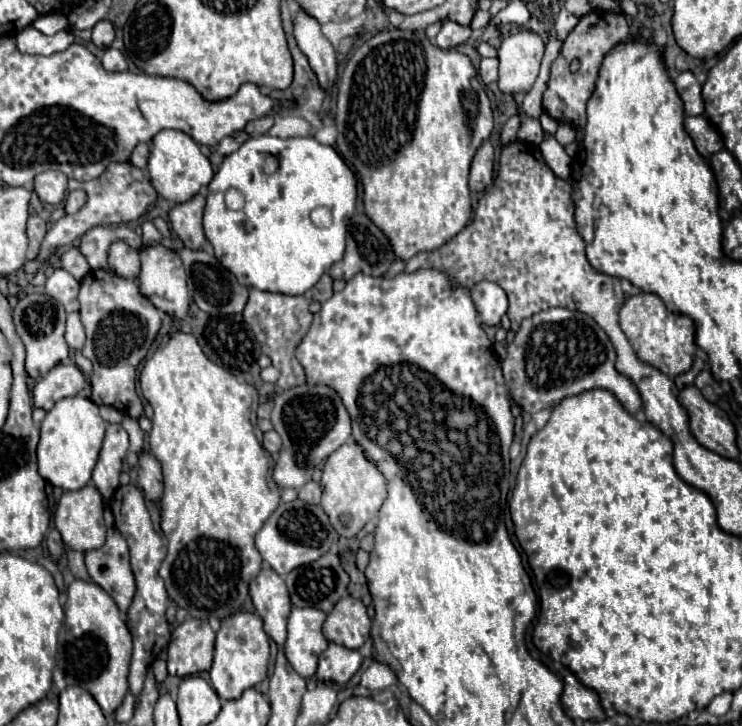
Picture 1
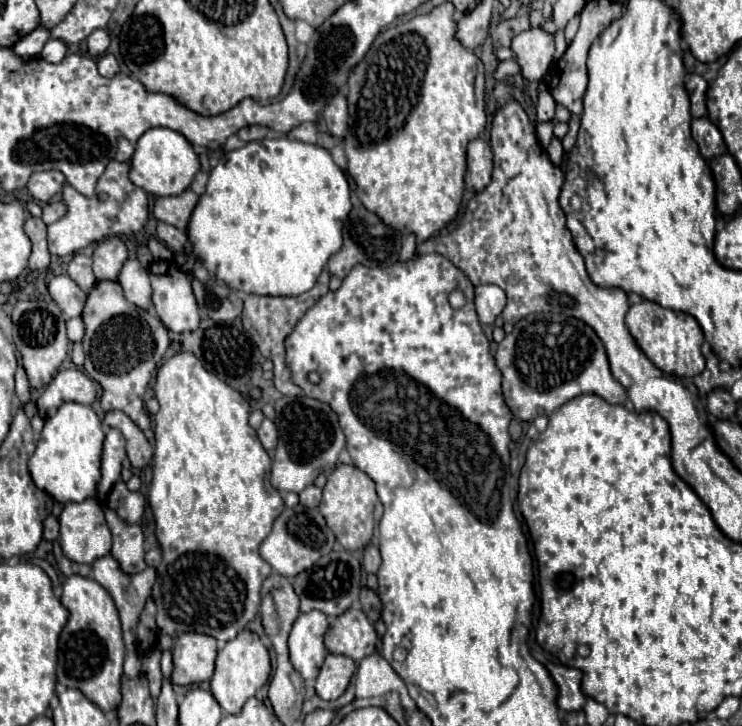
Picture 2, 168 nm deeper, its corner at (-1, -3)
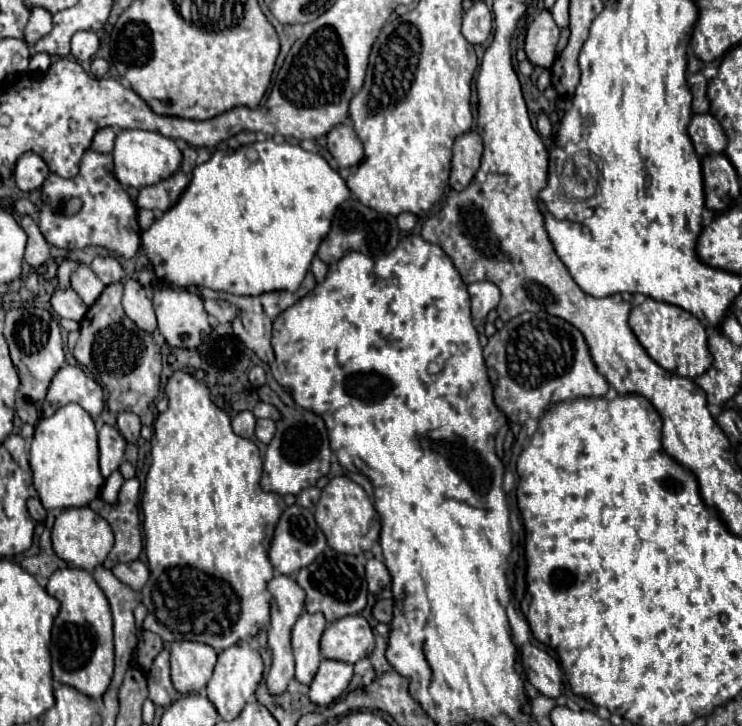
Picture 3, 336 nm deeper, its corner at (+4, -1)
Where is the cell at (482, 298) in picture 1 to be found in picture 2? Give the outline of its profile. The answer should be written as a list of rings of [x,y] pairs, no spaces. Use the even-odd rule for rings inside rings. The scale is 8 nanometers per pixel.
[[[494,285],[476,287],[476,313],[482,323],[492,325],[506,305],[506,293]]]

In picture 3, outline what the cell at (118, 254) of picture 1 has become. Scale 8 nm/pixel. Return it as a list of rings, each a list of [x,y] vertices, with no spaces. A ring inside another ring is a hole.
[[[135,279],[125,281],[125,293],[123,293],[123,309],[125,315],[143,331],[155,333],[157,331],[157,319],[153,311],[153,303],[149,299],[149,291],[139,285]]]

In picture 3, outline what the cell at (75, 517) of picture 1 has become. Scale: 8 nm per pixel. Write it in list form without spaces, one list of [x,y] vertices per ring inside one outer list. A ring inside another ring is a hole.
[[[69,507],[63,509],[53,525],[53,549],[55,553],[81,569],[81,565],[95,565],[99,567],[107,553],[113,547],[113,531],[109,529],[109,523],[103,517],[97,517],[89,507]]]

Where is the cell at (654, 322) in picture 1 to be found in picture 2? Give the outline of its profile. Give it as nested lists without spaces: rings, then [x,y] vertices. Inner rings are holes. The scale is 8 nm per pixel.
[[[642,301],[632,305],[626,313],[626,327],[632,333],[636,345],[646,353],[646,357],[662,369],[666,375],[672,377],[694,377],[704,371],[704,357],[702,357],[702,329],[692,315],[664,309],[654,301]]]

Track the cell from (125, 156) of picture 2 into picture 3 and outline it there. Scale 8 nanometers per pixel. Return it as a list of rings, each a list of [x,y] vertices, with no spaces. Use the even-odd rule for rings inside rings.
[[[103,127],[95,133],[91,141],[91,149],[97,153],[111,153],[113,151],[113,141],[115,141],[115,129],[113,127]]]

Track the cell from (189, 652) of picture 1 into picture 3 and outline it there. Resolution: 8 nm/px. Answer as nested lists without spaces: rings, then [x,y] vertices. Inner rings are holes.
[[[175,641],[171,651],[171,681],[179,693],[201,691],[213,675],[217,653],[209,645],[195,641]]]

